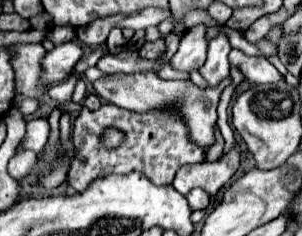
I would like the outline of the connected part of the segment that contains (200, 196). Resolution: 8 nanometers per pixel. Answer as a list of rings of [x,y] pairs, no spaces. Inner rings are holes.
[[[201,188],[191,190],[185,198],[187,198],[187,202],[189,202],[189,206],[191,206],[193,212],[195,212],[195,210],[205,210],[205,208],[209,206],[209,202],[211,202],[211,196],[205,194]]]

